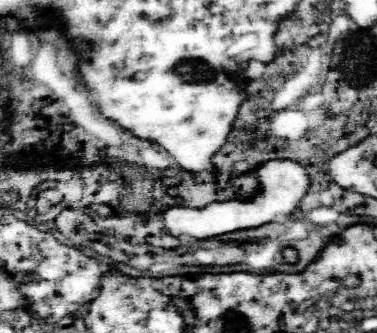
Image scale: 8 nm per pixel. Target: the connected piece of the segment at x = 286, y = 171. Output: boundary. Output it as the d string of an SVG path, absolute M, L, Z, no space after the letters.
M268 160L256 168L256 178L262 184L258 190L244 200L224 200L210 202L204 208L188 208L188 206L172 206L164 212L166 230L172 236L190 236L190 238L212 238L236 230L258 228L268 222L284 222L288 216L300 206L302 196L308 190L310 178L304 174L304 168L292 160Z

